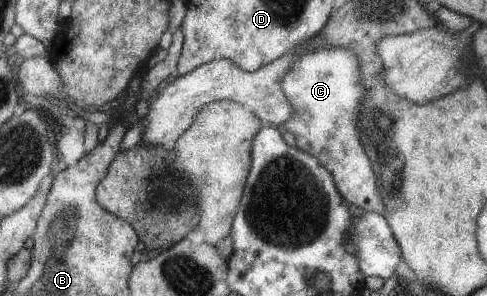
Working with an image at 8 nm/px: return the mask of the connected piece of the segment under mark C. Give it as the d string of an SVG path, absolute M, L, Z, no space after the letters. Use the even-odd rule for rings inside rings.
M322 47L299 57L281 81L281 89L293 106L292 116L284 127L294 136L296 148L315 156L331 173L336 188L343 192L345 200L364 213L381 214L385 208L384 200L355 125L357 112L367 93L361 84L359 70L357 56L346 47Z

